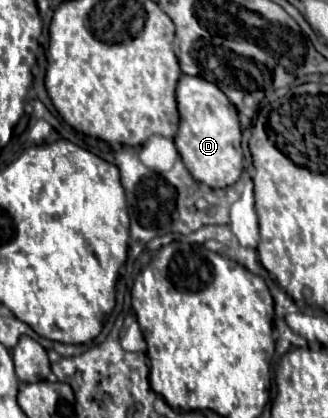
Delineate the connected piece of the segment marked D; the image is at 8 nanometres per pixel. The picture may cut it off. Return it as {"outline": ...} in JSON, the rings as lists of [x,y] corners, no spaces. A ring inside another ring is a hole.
{"outline":[[[190,75],[180,77],[176,87],[176,101],[180,111],[180,127],[174,143],[190,175],[198,179],[198,183],[206,183],[214,189],[234,185],[240,179],[244,161],[236,107],[232,107],[230,99],[214,83]]]}

